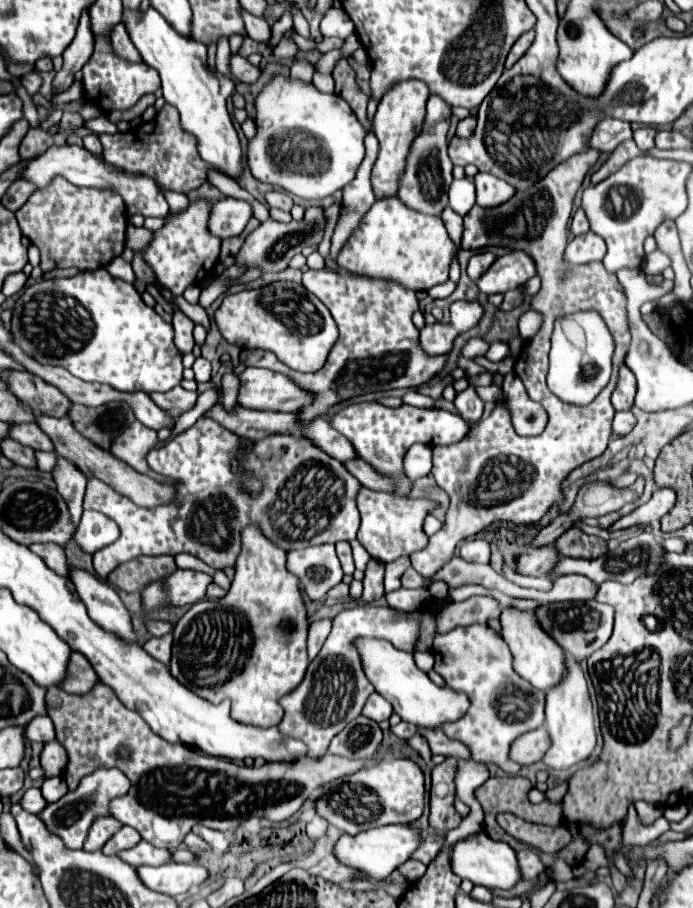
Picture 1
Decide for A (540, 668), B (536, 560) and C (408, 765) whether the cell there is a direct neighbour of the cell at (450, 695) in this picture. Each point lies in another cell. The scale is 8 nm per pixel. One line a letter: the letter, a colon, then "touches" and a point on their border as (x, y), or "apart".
A: apart
B: apart
C: apart

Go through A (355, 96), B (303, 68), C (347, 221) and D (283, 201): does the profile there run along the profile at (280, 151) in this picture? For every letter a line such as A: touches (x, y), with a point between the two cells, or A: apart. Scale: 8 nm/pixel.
A: touches (352, 110)
B: touches (299, 80)
C: touches (360, 164)
D: touches (284, 191)

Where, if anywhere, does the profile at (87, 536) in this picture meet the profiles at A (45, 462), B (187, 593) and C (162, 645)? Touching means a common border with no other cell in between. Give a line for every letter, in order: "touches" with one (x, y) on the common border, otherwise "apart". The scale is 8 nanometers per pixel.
A: apart
B: apart
C: apart

